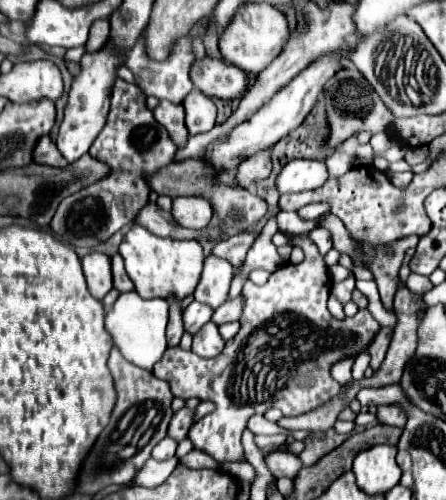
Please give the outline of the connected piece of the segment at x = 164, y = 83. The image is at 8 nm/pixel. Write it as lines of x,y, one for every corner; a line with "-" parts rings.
196,24
196,26
188,32
188,36
184,36
182,40
176,42
172,54
170,54
168,60
164,60
164,62
152,62
152,60
146,56
146,50
144,50
144,38
140,38
138,44
136,44
136,46
128,52
128,56
126,56
126,66
134,72
134,76
136,76
136,84
138,84
148,96
166,98
166,100
170,100
170,102
174,102
174,104
180,104
180,102
184,100
184,96
188,96
190,90
194,88
194,86
192,86
192,80
190,80
190,76
188,76
190,66
192,66
192,62
194,62
192,38
198,36
198,34
202,34
204,30
206,30
206,28
204,28
202,24

